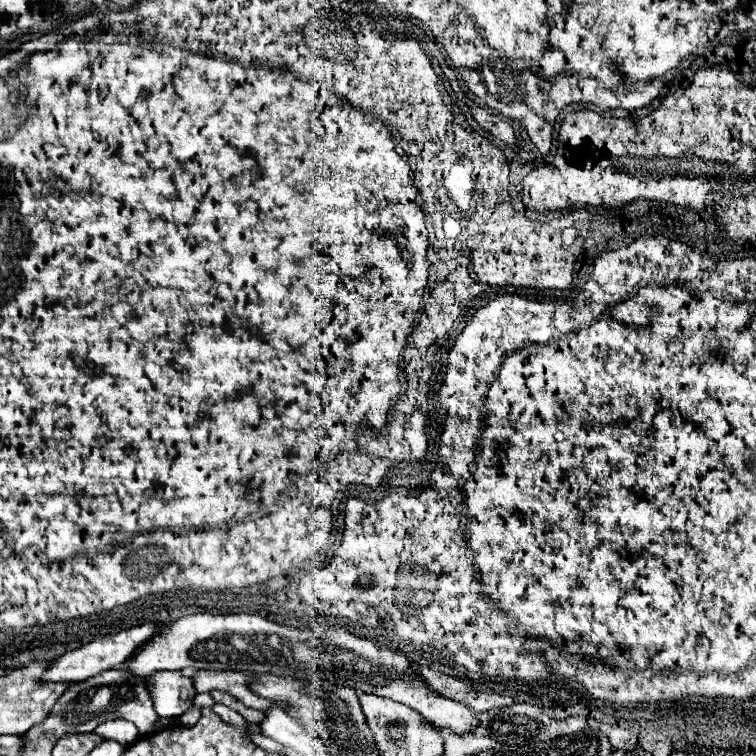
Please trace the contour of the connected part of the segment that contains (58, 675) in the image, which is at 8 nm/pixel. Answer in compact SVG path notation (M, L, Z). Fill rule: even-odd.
M154 624L134 626L130 630L122 630L122 632L112 634L112 636L96 638L96 640L84 644L82 648L66 652L58 660L54 660L54 664L44 672L44 682L84 682L96 674L102 674L104 670L120 668L134 654L134 650L138 650L148 638L152 638L152 634L156 634L158 626L154 626L154 628L152 626Z

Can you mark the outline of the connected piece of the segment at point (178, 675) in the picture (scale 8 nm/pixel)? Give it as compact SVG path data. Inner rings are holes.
M156 672L148 676L148 690L152 690L152 704L158 716L162 718L178 718L190 708L194 688L192 680L182 672Z

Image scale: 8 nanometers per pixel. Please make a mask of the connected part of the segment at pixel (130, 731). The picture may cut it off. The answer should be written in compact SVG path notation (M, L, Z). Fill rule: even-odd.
M116 718L116 720L104 722L92 734L100 736L104 740L114 740L114 742L122 744L124 748L132 746L132 742L136 742L136 738L138 738L136 726L132 726L132 722L128 722L124 718Z

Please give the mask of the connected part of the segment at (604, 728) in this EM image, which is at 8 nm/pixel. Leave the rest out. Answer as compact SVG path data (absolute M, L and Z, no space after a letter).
M596 724L596 727L608 736L614 749L632 750L638 745L638 736L630 729L610 724Z

